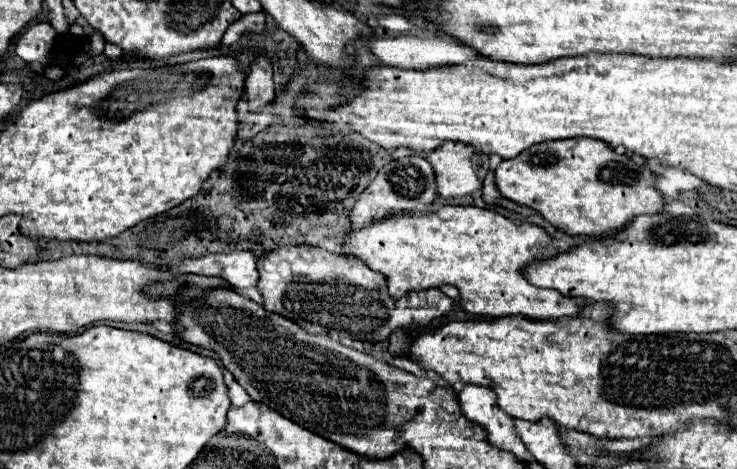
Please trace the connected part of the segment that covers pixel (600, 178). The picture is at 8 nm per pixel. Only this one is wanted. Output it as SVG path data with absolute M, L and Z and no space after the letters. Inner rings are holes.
M572 138L572 140L550 140L524 150L520 156L502 160L496 168L496 186L502 196L538 210L552 226L560 228L570 236L596 236L606 238L626 228L632 218L640 214L658 214L664 210L664 198L656 188L658 174L654 174L648 164L636 164L626 154L618 154L608 144L592 138Z

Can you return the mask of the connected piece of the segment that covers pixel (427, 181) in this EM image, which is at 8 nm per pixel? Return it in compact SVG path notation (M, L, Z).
M408 156L400 160L392 160L386 164L374 182L362 192L358 202L352 208L352 224L356 228L362 228L374 220L382 220L386 216L392 216L396 212L416 212L418 206L430 206L436 200L436 176L432 172L432 166L422 156Z

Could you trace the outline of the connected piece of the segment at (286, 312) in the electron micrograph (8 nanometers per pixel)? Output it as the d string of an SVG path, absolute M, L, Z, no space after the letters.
M284 246L268 252L258 262L258 288L264 296L264 308L300 324L310 334L334 334L360 340L364 346L386 342L392 332L414 332L430 324L432 318L446 316L454 308L454 300L442 290L412 290L402 298L392 298L384 276L372 272L354 256L332 254L310 246Z

